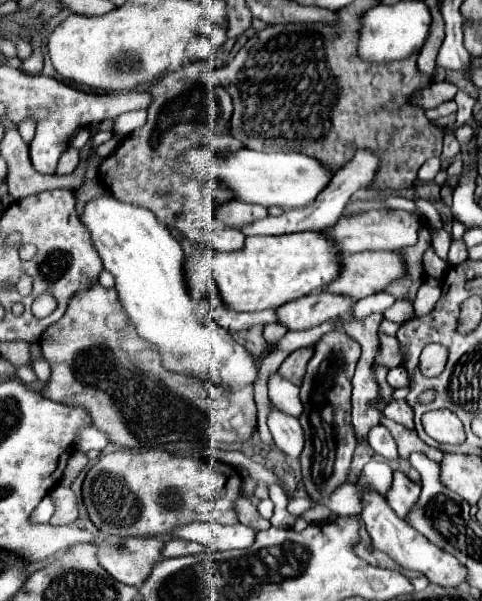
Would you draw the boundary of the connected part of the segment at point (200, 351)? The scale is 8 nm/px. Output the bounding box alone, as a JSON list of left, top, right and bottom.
[81,195,257,389]

